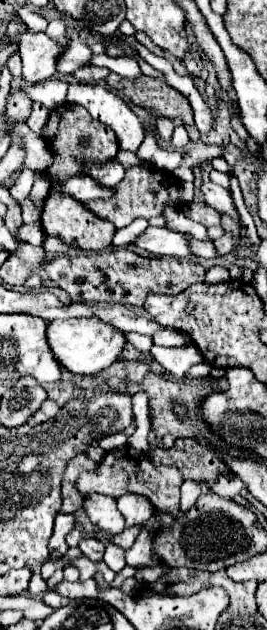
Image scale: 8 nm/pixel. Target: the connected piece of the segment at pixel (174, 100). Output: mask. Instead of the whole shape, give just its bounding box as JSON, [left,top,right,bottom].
[106,74,194,126]

